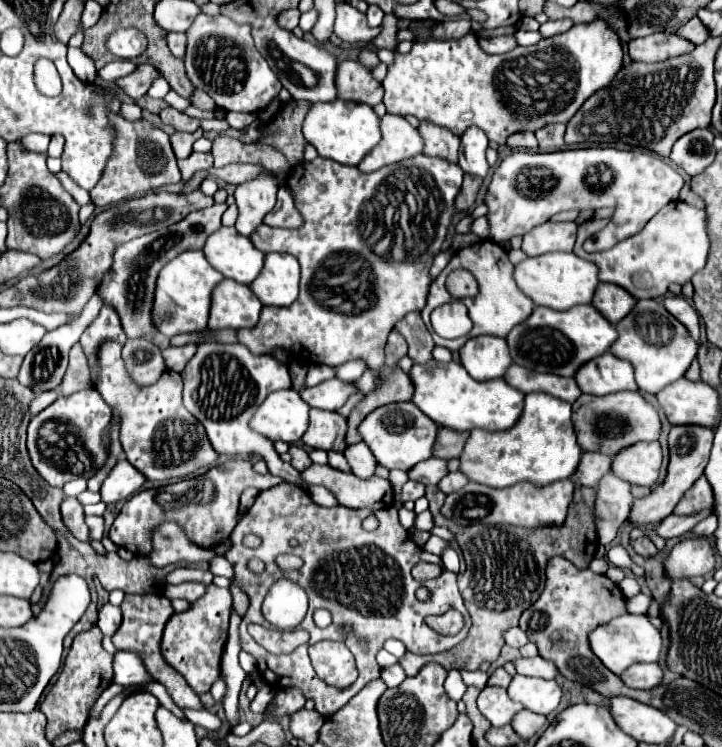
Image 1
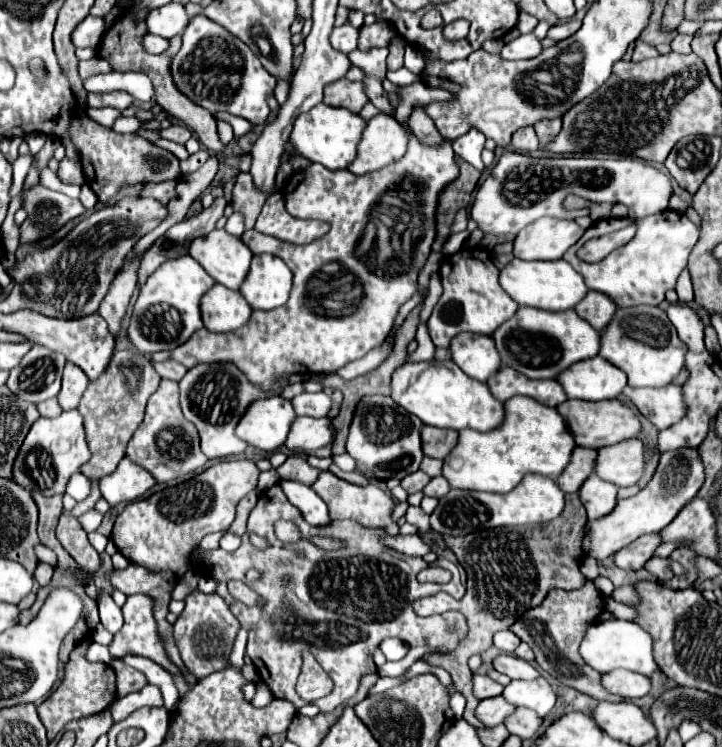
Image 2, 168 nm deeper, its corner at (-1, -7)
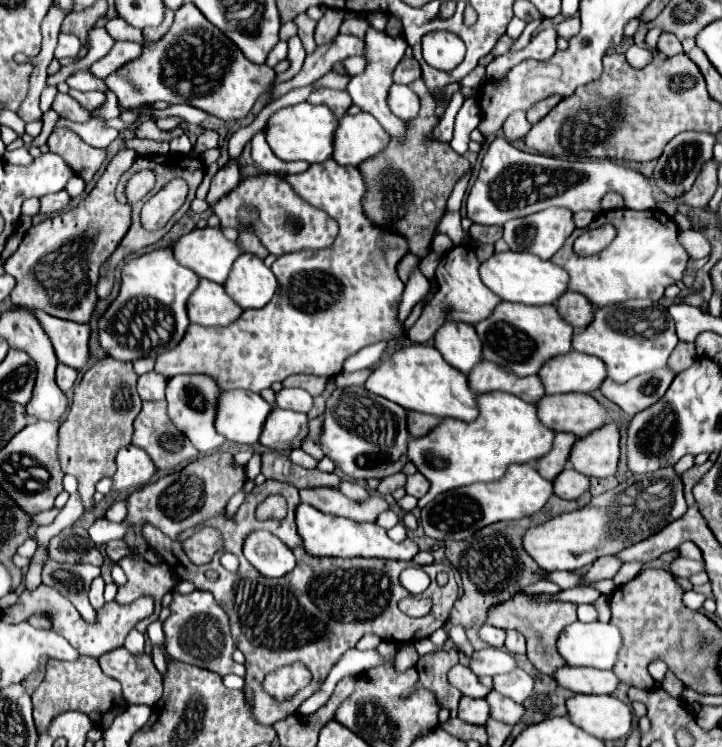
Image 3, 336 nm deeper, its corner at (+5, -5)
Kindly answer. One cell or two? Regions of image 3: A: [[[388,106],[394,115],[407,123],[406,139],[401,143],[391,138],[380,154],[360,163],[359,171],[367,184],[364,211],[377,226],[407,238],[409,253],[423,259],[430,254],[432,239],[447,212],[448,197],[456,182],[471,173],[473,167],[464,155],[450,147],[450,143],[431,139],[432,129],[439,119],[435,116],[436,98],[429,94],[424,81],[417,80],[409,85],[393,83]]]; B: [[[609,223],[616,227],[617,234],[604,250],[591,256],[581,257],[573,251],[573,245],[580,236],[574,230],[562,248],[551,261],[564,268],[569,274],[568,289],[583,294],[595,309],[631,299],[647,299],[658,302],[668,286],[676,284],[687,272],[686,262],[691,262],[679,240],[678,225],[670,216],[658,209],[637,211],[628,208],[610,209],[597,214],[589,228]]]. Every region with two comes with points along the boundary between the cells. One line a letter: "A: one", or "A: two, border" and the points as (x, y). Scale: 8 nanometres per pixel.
A: two, border (409, 85), (419, 97), (419, 110), (415, 118), (406, 122)
B: one

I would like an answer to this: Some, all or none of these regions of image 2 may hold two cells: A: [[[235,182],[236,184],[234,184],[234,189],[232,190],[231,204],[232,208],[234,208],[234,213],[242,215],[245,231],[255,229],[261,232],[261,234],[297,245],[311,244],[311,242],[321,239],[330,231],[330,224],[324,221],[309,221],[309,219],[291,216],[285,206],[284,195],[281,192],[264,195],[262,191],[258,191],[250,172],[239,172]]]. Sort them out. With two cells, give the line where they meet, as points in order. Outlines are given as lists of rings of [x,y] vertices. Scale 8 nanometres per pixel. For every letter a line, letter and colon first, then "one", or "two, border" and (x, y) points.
A: two, border (267, 195), (254, 223), (255, 228)

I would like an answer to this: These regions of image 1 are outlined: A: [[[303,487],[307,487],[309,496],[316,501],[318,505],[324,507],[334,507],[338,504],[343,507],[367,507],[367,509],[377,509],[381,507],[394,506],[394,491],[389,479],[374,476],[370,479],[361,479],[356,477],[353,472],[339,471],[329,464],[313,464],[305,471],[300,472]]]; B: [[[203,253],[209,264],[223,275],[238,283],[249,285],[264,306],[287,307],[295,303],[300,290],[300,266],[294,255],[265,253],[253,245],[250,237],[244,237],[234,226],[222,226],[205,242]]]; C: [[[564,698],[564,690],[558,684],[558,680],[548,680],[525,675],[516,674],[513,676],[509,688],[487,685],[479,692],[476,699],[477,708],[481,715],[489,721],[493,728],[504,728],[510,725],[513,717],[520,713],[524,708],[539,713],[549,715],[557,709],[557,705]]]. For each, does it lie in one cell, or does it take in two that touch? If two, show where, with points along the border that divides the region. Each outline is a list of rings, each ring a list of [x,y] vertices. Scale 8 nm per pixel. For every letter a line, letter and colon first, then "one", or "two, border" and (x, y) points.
A: two, border (307, 487), (310, 485), (325, 486), (331, 491), (338, 503)
B: two, border (266, 254), (261, 271), (249, 285)
C: two, border (507, 688), (508, 696), (524, 707)

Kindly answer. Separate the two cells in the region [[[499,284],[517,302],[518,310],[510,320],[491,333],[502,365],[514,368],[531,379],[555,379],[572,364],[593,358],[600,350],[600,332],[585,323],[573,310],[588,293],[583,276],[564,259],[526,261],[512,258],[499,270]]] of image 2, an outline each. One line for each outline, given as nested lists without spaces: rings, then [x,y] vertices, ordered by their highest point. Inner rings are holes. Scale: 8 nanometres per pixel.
[[[512,258],[499,270],[499,284],[519,306],[558,312],[574,309],[575,304],[588,293],[583,276],[564,259],[554,261],[526,261]]]
[[[519,306],[514,316],[491,333],[502,365],[531,379],[555,379],[572,364],[593,358],[600,350],[600,332],[585,323],[573,309],[558,312]]]

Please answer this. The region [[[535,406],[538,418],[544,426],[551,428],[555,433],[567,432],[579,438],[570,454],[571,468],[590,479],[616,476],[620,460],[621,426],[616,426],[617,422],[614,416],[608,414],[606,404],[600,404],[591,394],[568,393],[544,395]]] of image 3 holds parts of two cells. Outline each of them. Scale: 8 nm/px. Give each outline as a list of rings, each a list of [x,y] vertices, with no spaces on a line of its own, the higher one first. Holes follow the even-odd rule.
[[[568,393],[544,395],[535,406],[537,406],[538,418],[544,423],[544,426],[551,428],[555,433],[567,432],[574,434],[576,438],[585,438],[593,430],[598,430],[601,426],[615,420],[614,416],[608,414],[606,404],[600,404],[591,394]]]
[[[616,420],[609,422],[593,430],[585,438],[579,438],[572,448],[569,458],[569,465],[580,474],[592,478],[604,479],[611,476],[616,476],[618,472],[618,464],[620,460],[620,431],[621,426],[616,426]]]

